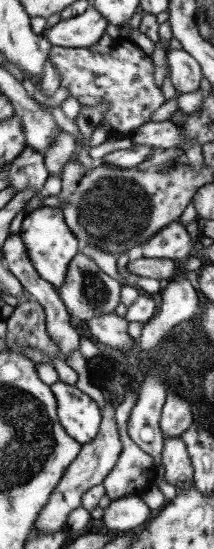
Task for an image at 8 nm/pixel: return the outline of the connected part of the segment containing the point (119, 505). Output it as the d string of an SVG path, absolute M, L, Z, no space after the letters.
M130 495L109 503L101 514L101 524L109 532L132 532L141 528L151 518L153 512L147 508L141 495Z

